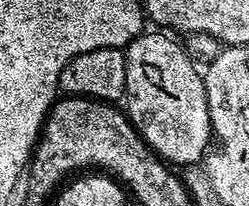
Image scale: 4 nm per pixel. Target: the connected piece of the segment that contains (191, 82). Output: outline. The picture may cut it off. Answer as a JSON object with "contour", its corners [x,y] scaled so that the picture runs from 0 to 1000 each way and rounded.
{"contour":[[[627,160],[643,165],[558,165],[506,228],[506,549],[622,748],[695,811],[751,816],[799,791],[859,689],[819,369],[727,209],[723,228],[671,160]]]}

